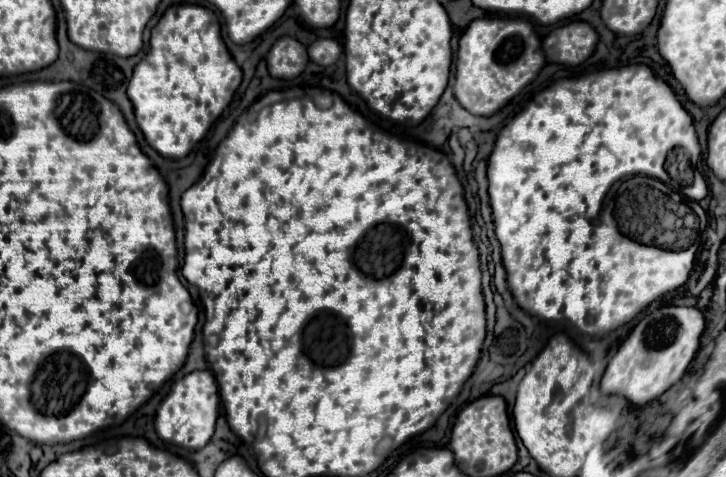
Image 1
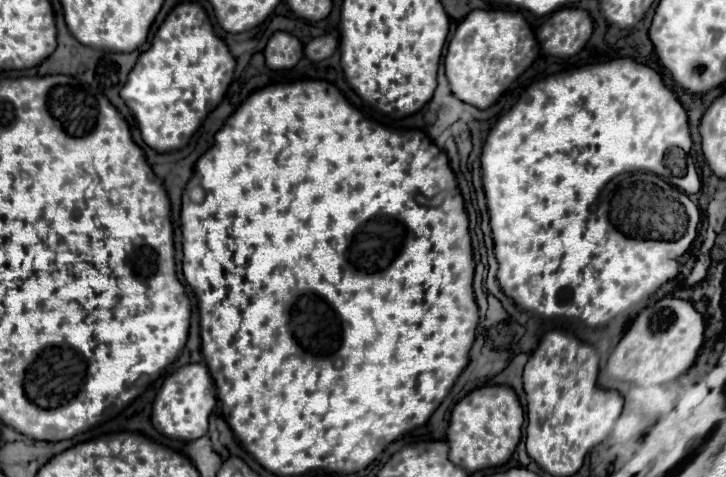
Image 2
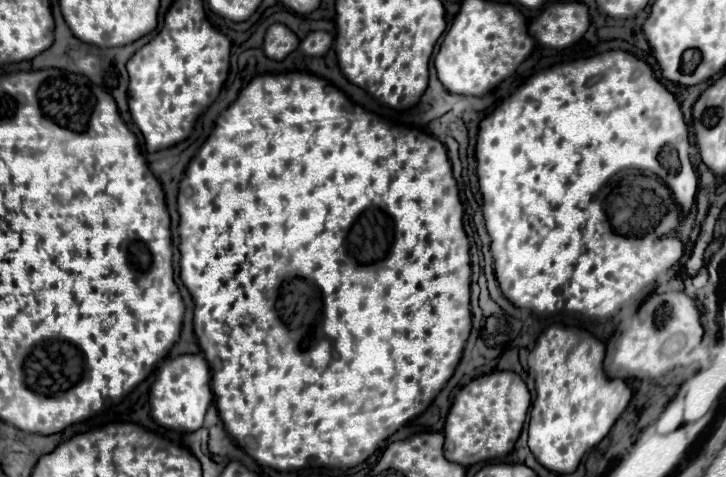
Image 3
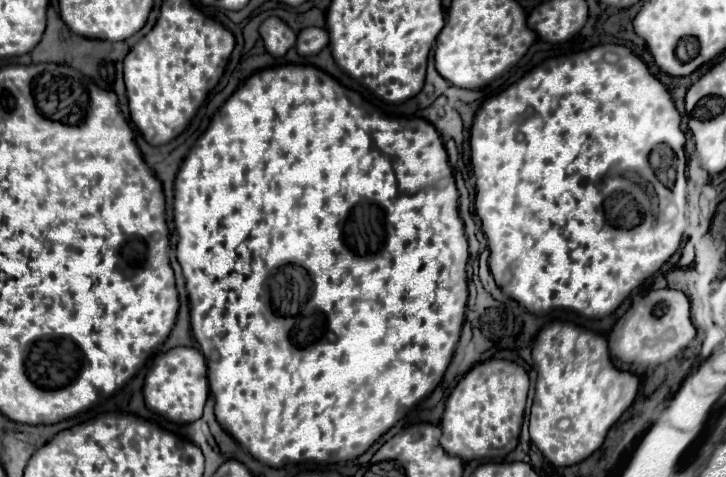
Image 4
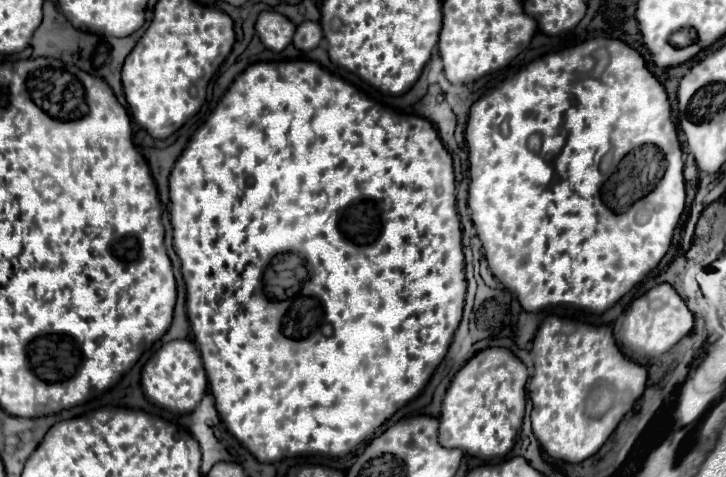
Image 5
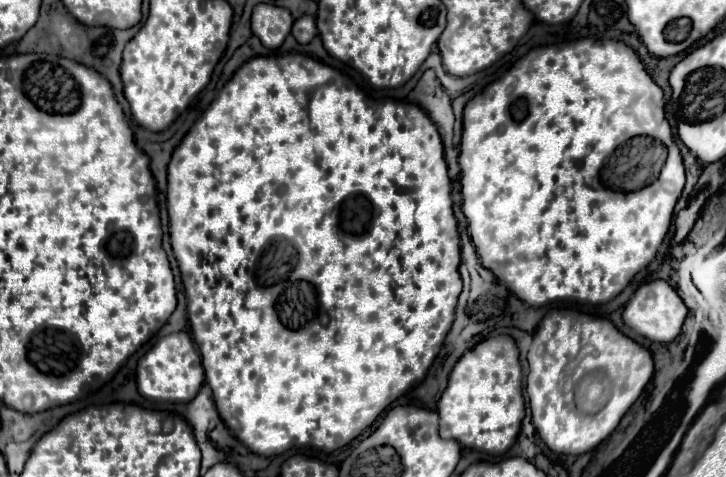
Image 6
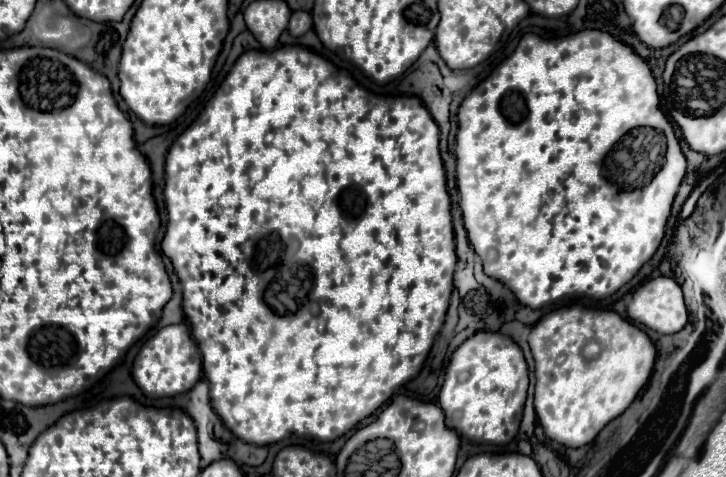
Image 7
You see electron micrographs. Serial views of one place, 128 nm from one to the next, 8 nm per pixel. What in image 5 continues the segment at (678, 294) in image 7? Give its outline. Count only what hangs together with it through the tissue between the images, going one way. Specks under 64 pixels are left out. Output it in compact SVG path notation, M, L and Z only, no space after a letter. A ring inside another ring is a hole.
M658 284L630 304L630 310L624 316L622 342L630 350L630 354L654 358L668 352L674 344L688 336L692 332L692 326L694 316L688 310L686 302L678 296L678 292L670 284Z

